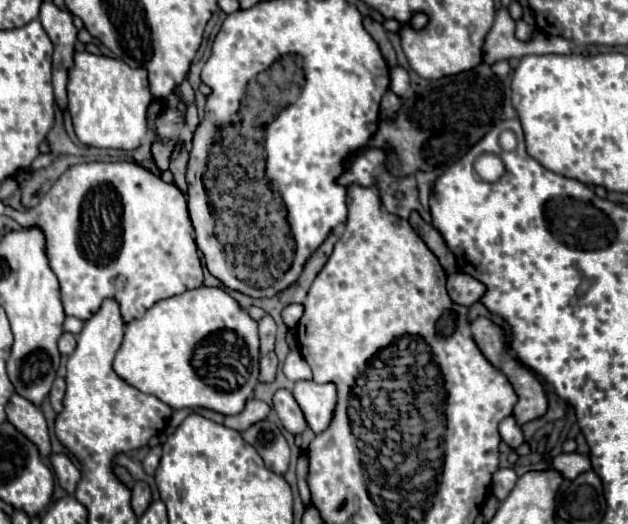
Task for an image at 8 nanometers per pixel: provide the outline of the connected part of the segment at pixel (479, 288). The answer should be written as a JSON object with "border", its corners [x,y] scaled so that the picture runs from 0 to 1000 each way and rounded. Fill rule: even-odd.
{"border":[[[721,521],[712,532],[712,555],[715,555],[715,567],[725,578],[747,586],[772,563],[772,544],[766,536],[760,536],[756,529],[750,529],[750,525]]]}

